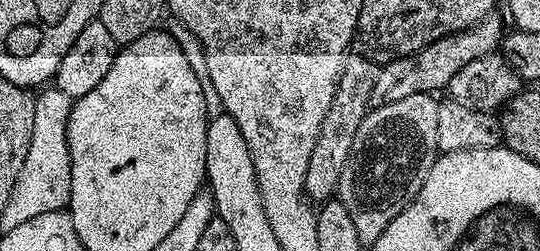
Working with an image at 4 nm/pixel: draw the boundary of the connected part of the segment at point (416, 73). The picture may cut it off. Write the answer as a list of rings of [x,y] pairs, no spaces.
[[[496,16],[482,18],[476,26],[467,30],[458,30],[455,34],[446,34],[441,40],[429,44],[415,54],[406,54],[386,62],[378,67],[371,84],[372,107],[394,104],[397,100],[405,100],[418,94],[435,94],[439,90],[446,91],[451,85],[453,76],[470,64],[472,60],[481,60],[481,56],[489,56],[500,49],[505,27]]]

